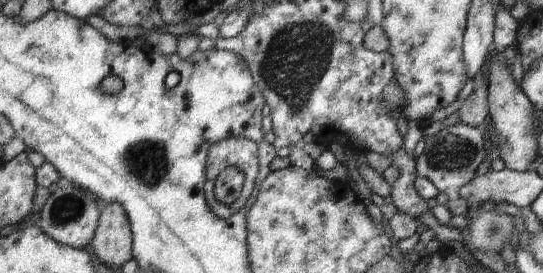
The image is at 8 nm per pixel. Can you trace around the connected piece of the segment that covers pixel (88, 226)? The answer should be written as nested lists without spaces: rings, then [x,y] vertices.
[[[75,187],[57,188],[40,211],[40,228],[55,241],[74,248],[87,248],[93,239],[102,204],[90,191]]]

